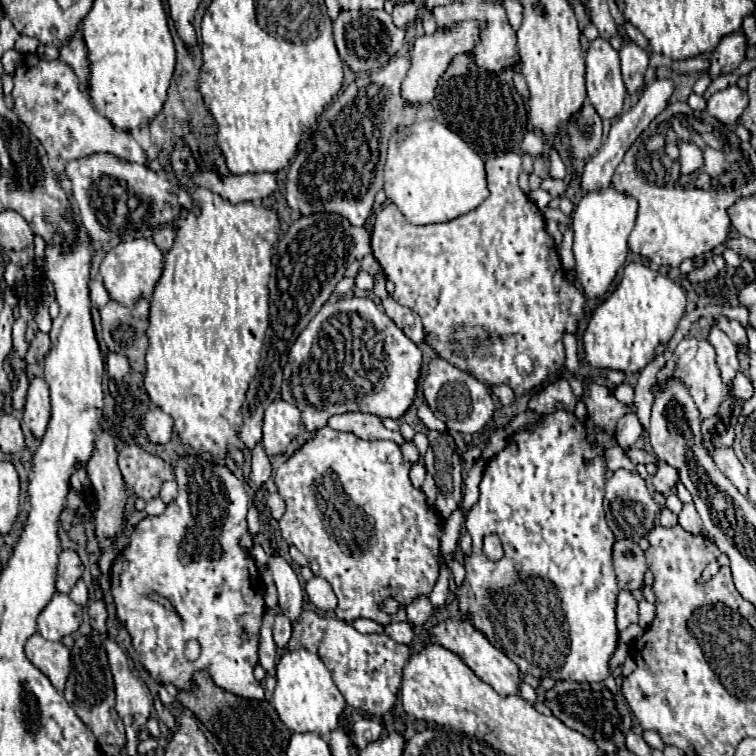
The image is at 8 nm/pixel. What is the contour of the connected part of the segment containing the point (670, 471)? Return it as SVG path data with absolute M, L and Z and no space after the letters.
M660 462L658 464L658 472L654 476L654 488L656 488L656 492L670 494L670 492L674 492L676 484L678 484L678 470L672 468L672 466L668 466L668 464L664 464L664 462Z

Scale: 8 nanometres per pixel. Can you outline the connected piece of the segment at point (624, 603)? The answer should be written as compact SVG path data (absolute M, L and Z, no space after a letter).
M622 590L618 594L618 608L616 608L616 626L618 630L626 630L630 624L638 622L638 602L634 600L632 592Z

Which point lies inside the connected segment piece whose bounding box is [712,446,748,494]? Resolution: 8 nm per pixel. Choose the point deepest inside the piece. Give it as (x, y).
(725, 458)

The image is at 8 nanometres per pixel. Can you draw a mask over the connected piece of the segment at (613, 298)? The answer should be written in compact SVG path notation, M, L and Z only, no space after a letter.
M630 262L626 264L622 272L622 280L618 286L592 310L590 320L584 328L582 342L584 342L584 354L586 360L596 368L608 368L608 370L622 370L626 374L640 372L648 362L654 360L654 350L660 342L668 342L672 334L676 332L676 326L680 318L684 316L686 296L680 286L676 286L672 280L660 276L658 272L650 270L642 262Z

